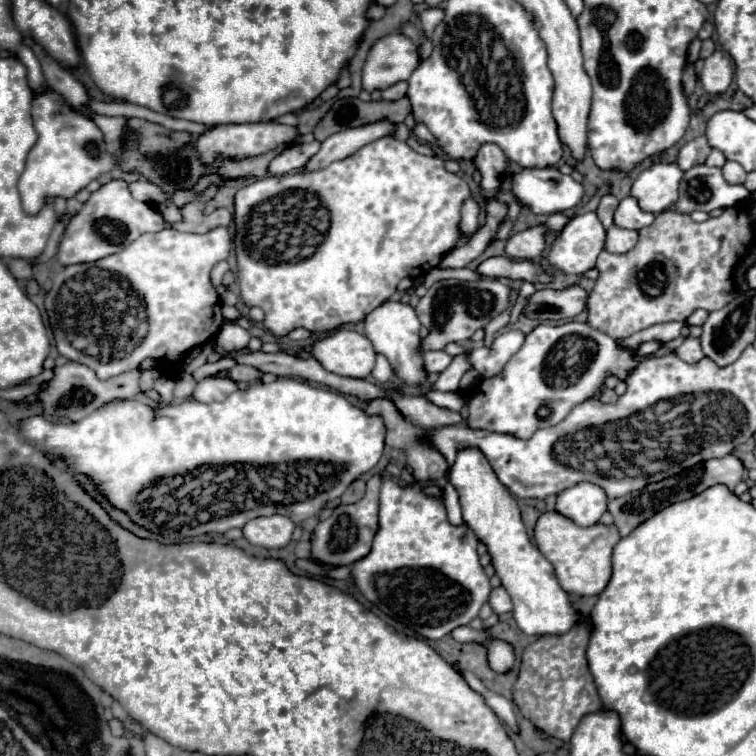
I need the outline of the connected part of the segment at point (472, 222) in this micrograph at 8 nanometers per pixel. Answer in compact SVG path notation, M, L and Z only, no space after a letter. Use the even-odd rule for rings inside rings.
M468 198L468 200L464 202L464 206L462 206L462 222L460 222L460 228L462 228L464 232L476 230L476 218L478 218L478 214L480 214L478 202L476 202L474 198Z

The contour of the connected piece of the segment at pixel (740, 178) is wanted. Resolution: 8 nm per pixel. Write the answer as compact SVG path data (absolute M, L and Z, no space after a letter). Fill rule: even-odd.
M726 162L722 172L730 184L744 184L744 180L746 180L746 170L738 162Z

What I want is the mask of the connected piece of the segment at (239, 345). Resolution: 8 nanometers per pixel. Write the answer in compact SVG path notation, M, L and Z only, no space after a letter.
M224 324L216 334L216 344L226 352L242 350L248 346L248 342L250 342L248 330L240 328L238 324Z

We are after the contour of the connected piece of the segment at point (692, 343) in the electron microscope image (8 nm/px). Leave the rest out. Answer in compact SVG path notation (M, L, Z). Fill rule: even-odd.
M686 338L684 342L682 342L682 346L678 348L678 350L674 350L682 360L686 360L686 362L698 362L702 356L704 356L704 352L702 352L702 348L700 348L700 338Z

